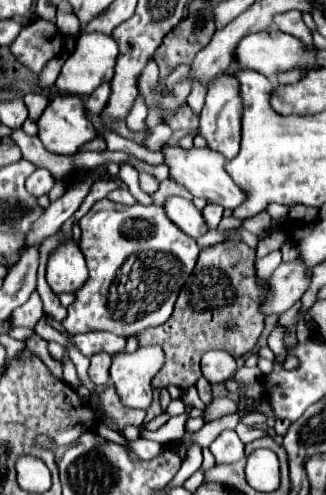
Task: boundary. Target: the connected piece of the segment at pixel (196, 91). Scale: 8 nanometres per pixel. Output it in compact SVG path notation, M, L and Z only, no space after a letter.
M193 83L193 89L191 89L191 93L189 93L189 97L187 97L187 105L199 115L199 111L201 111L201 107L203 107L203 101L205 101L205 87L201 87L199 83Z

